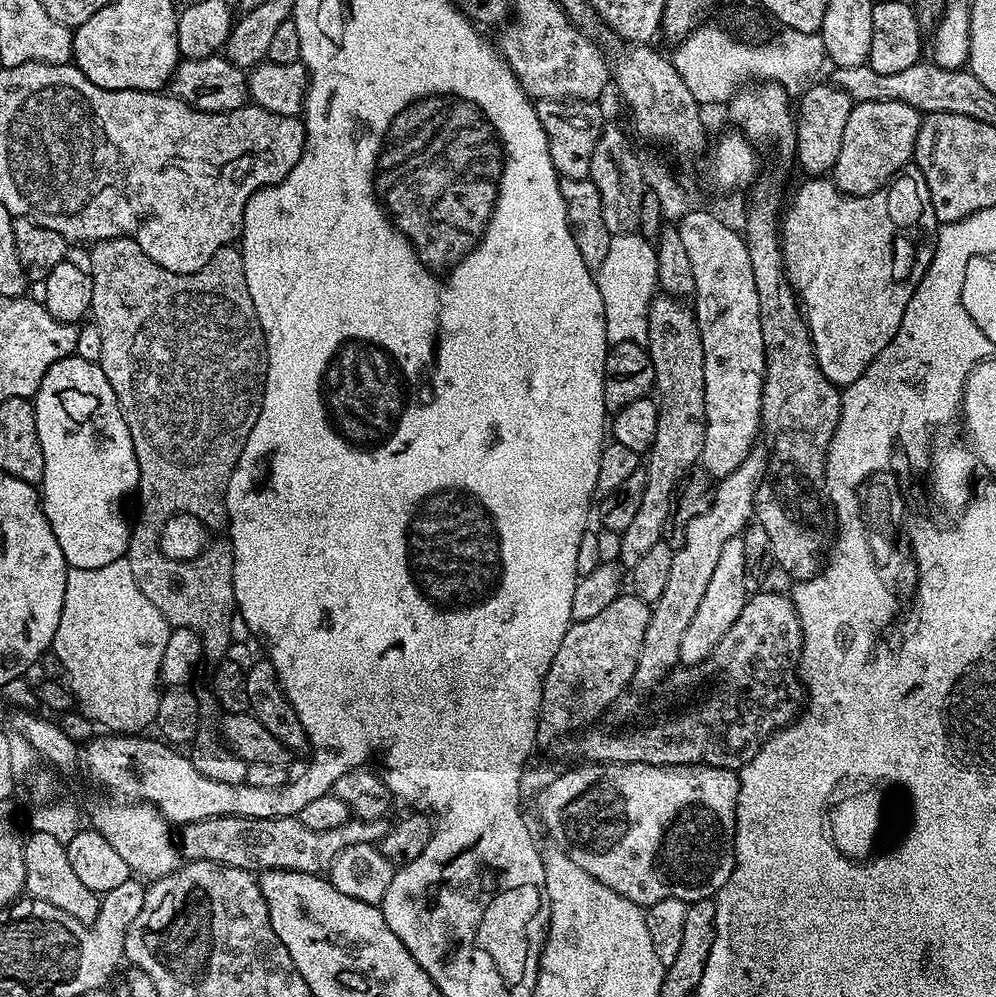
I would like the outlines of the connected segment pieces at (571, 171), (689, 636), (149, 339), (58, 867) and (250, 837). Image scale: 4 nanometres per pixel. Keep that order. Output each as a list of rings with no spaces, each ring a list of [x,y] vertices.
[[[537,100],[535,105],[538,122],[542,122],[542,130],[546,130],[550,162],[554,162],[556,173],[565,180],[589,179],[594,150],[606,123],[606,117],[600,113],[601,105],[591,100]]]
[[[743,535],[730,538],[726,546],[722,546],[722,554],[718,558],[718,567],[706,586],[706,594],[698,605],[698,612],[686,626],[686,634],[682,634],[682,648],[680,650],[680,664],[687,666],[702,662],[722,642],[722,634],[738,622],[738,614],[742,614],[742,606],[750,595],[750,581],[746,574],[746,550],[742,547]]]
[[[119,236],[113,240],[97,240],[91,245],[86,261],[92,278],[91,315],[98,330],[102,330],[102,354],[98,361],[100,369],[106,374],[110,386],[114,386],[114,394],[118,398],[118,406],[122,410],[122,418],[126,418],[126,426],[130,430],[130,438],[134,442],[134,454],[140,467],[140,513],[130,528],[126,559],[130,562],[130,570],[146,598],[158,606],[162,618],[172,628],[192,628],[199,634],[204,647],[205,657],[212,662],[225,659],[227,648],[234,643],[232,636],[232,619],[237,619],[236,599],[234,598],[234,582],[232,581],[232,539],[228,537],[228,511],[224,505],[226,486],[230,482],[230,474],[238,466],[238,458],[242,454],[242,446],[246,446],[246,438],[250,430],[254,430],[254,422],[260,413],[260,403],[264,397],[264,383],[268,373],[268,347],[264,331],[260,325],[258,314],[254,310],[254,298],[250,298],[250,286],[246,286],[244,273],[244,255],[239,247],[229,246],[218,250],[202,270],[194,274],[174,274],[158,262],[154,262],[138,242],[129,236]]]
[[[33,831],[24,841],[24,892],[33,900],[50,902],[50,906],[58,906],[58,910],[66,910],[70,918],[78,918],[78,922],[91,925],[98,918],[102,907],[101,893],[89,890],[70,866],[70,858],[66,845],[51,834]]]
[[[215,816],[206,818],[202,822],[190,822],[183,825],[178,832],[178,847],[181,857],[185,861],[205,860],[206,862],[218,862],[231,868],[241,868],[243,872],[259,873],[266,868],[281,868],[291,872],[315,872],[323,873],[346,850],[346,846],[355,844],[379,845],[380,839],[388,832],[390,827],[387,819],[383,820],[358,820],[349,818],[344,825],[335,827],[334,830],[310,830],[304,826],[295,816],[283,816],[282,818],[242,818],[241,816]]]

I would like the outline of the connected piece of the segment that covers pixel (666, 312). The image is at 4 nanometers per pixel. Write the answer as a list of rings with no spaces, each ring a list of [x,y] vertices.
[[[672,294],[657,295],[653,299],[648,315],[646,347],[656,375],[654,392],[658,397],[660,413],[658,414],[658,430],[654,434],[654,442],[646,453],[646,490],[642,496],[642,506],[638,506],[638,514],[634,514],[634,522],[630,522],[630,526],[626,526],[626,530],[620,533],[622,550],[619,563],[628,570],[631,570],[638,562],[638,558],[642,558],[642,554],[646,554],[646,550],[650,550],[650,546],[661,543],[663,526],[667,515],[670,514],[673,501],[676,499],[681,480],[688,471],[699,465],[702,442],[706,438],[706,378],[704,377],[702,338],[696,325],[695,311],[689,305],[687,308],[680,300],[683,299]]]

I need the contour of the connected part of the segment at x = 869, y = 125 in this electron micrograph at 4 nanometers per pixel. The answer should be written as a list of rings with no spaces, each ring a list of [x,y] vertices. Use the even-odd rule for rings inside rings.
[[[904,102],[853,103],[842,134],[842,151],[830,173],[836,187],[845,196],[868,196],[883,188],[893,176],[909,167],[916,151],[921,119],[921,112]]]

